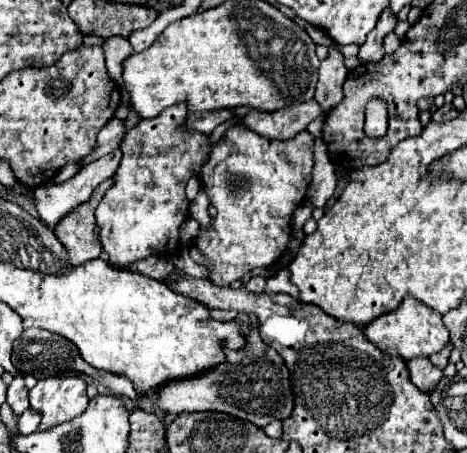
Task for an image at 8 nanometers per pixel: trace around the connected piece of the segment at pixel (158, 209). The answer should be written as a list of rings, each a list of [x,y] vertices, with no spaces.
[[[179,103],[169,107],[161,115],[153,119],[141,119],[123,139],[121,143],[121,163],[113,175],[113,187],[105,193],[103,201],[99,203],[95,217],[97,225],[101,227],[101,245],[109,255],[109,261],[123,269],[131,263],[147,259],[151,255],[171,255],[171,243],[179,243],[179,227],[189,217],[189,201],[185,197],[185,185],[193,175],[199,175],[203,165],[211,153],[209,135],[193,131],[187,127],[187,103]]]

